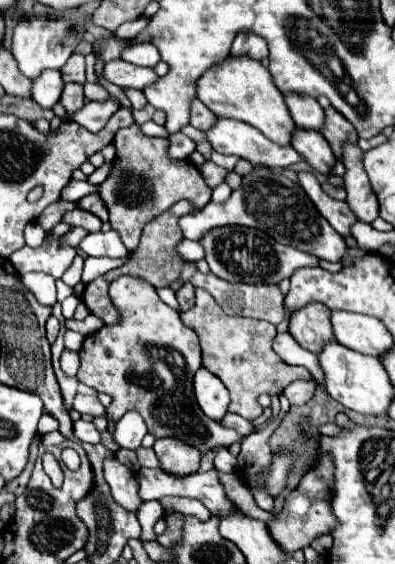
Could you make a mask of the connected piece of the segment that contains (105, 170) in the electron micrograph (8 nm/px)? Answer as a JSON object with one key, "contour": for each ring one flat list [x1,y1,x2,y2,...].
{"contour":[[104,163,100,169,96,169,96,171,88,177,88,181,90,181,90,183,96,183,96,185,104,183,104,179,108,177,108,173,112,171,112,165,114,165,114,163]]}

